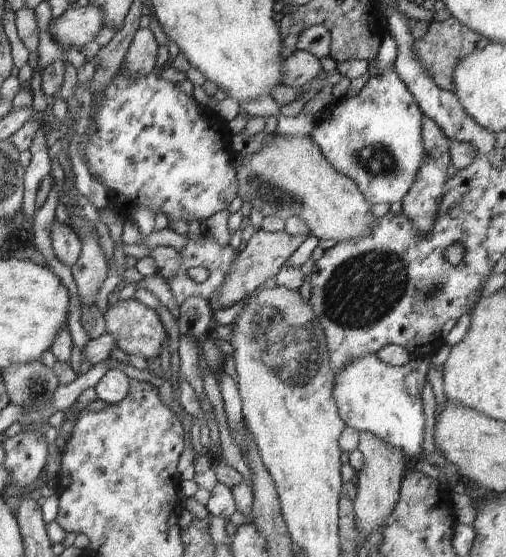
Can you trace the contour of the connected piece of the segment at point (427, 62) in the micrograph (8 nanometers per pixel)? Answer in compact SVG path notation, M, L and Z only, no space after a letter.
M451 17L447 21L432 22L425 36L415 39L415 49L417 49L415 53L419 55L419 59L425 65L425 71L431 75L431 79L437 83L437 86L454 94L453 71L459 65L459 61L463 61L473 51L484 49L489 43L489 39L483 38L483 35L475 33L463 25L461 21Z

